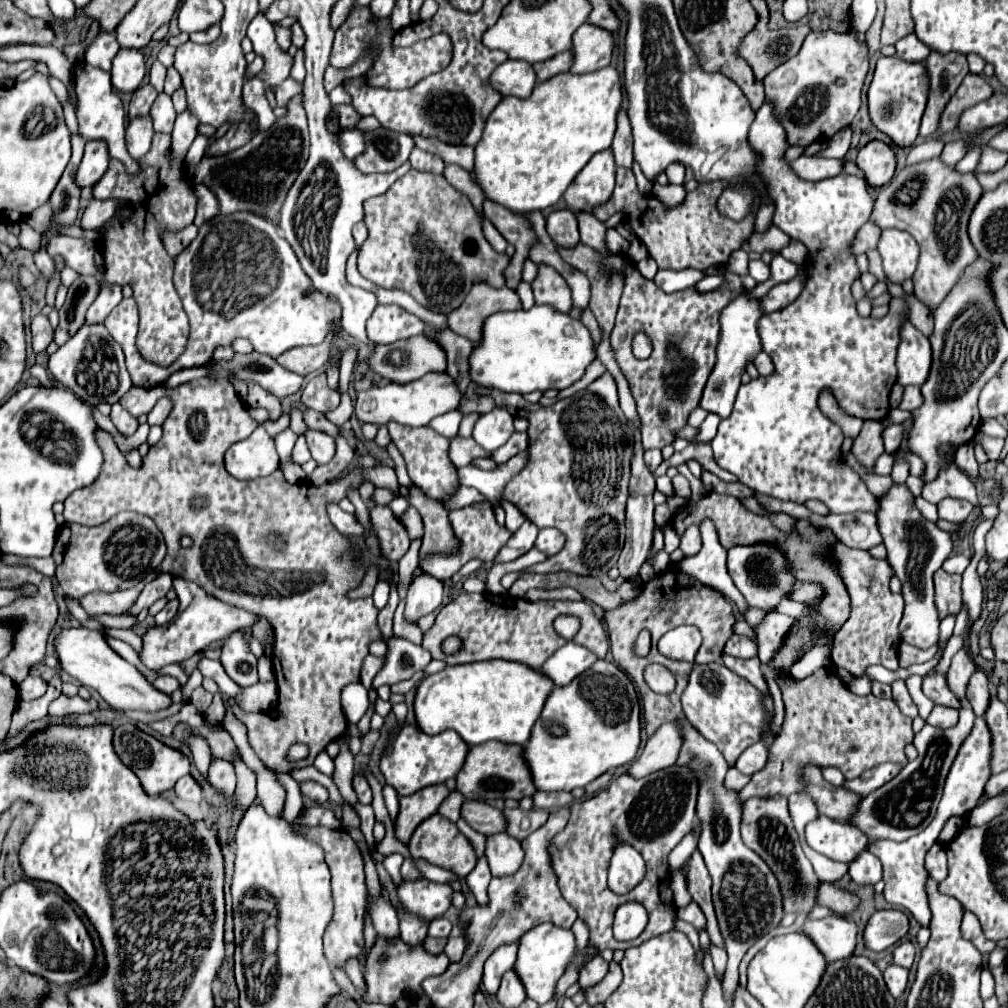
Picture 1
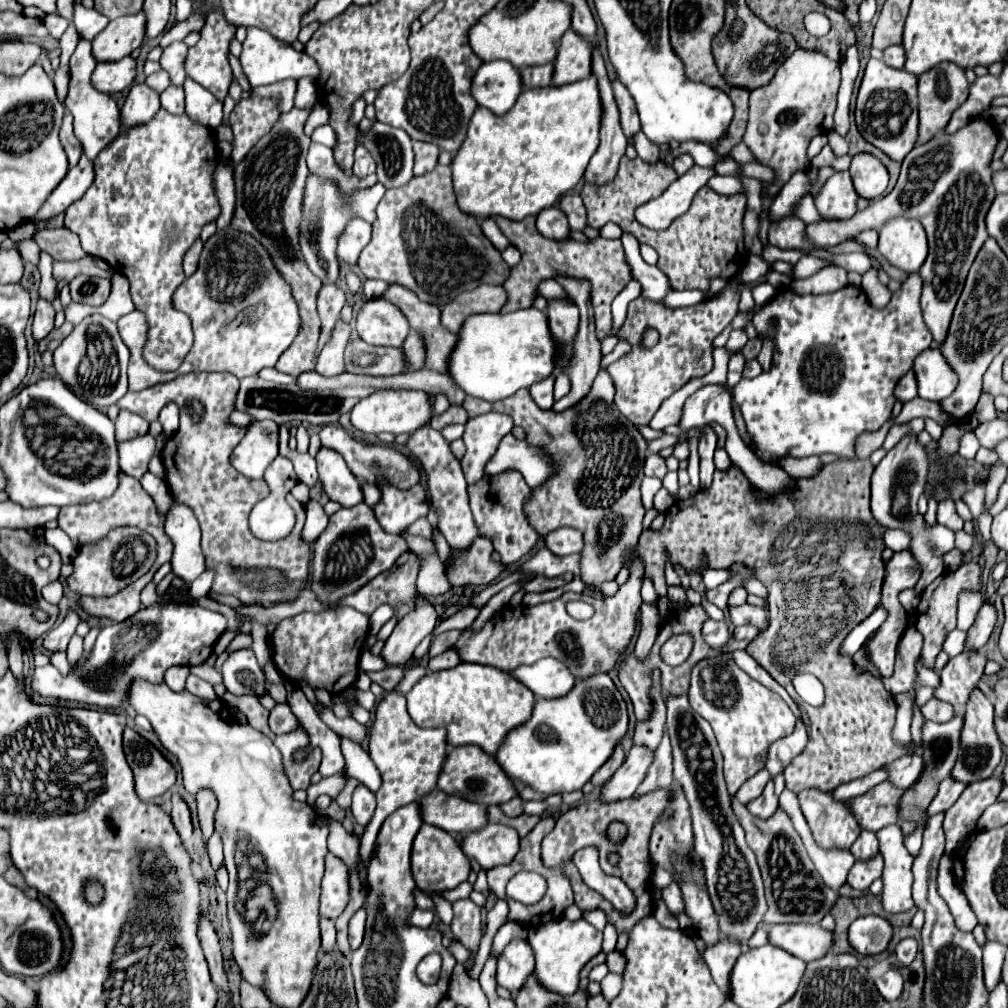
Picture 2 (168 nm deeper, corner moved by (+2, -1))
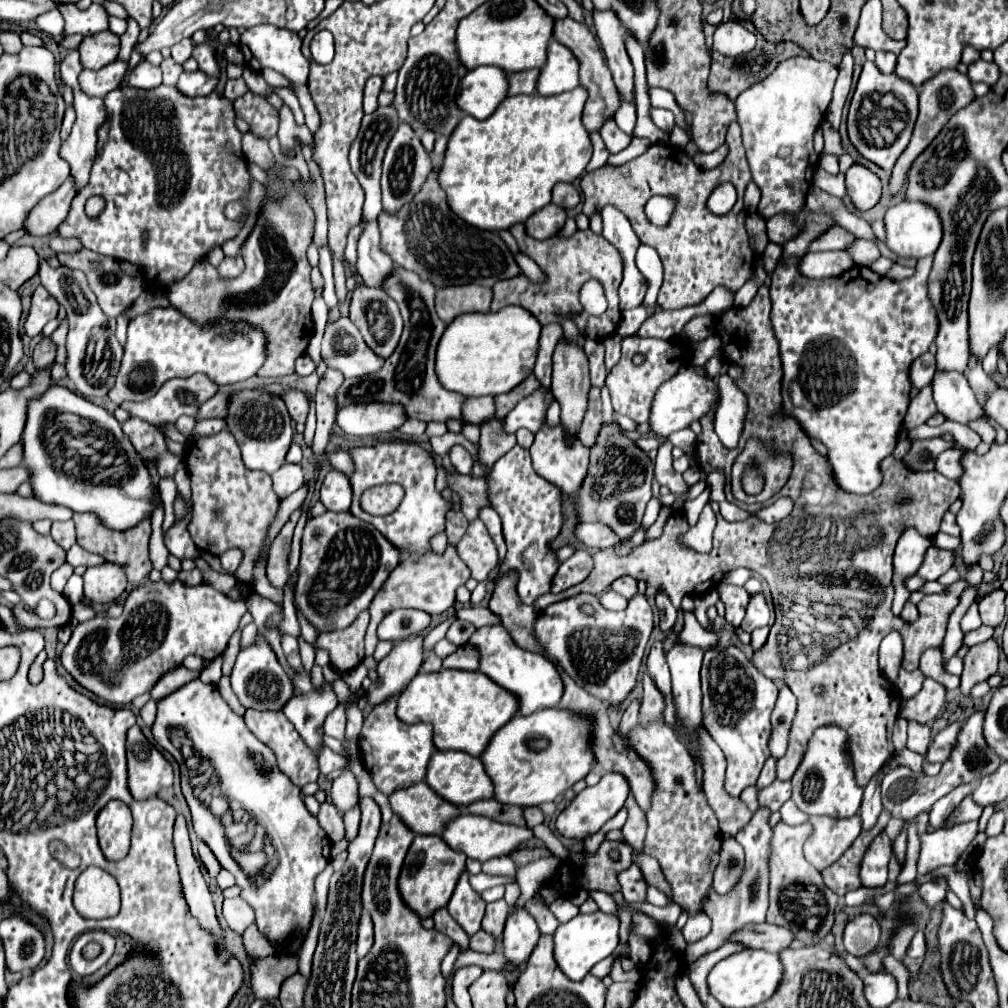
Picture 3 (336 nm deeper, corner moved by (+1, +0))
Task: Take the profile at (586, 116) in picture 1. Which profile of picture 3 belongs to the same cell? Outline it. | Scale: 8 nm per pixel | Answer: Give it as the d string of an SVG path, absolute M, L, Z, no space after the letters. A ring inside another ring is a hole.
M577 86L575 90L555 96L509 96L487 120L477 120L473 116L461 118L453 136L449 138L443 168L439 172L439 184L447 192L451 210L475 228L507 230L509 226L525 222L533 212L547 206L551 202L553 186L557 182L575 182L591 160L591 138L581 122L585 100L585 88Z

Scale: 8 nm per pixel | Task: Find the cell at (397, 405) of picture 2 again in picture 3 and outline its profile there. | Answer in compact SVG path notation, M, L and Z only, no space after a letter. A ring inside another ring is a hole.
M369 402L369 404L351 404L337 412L337 424L345 434L353 436L377 436L387 434L403 426L407 420L405 406Z

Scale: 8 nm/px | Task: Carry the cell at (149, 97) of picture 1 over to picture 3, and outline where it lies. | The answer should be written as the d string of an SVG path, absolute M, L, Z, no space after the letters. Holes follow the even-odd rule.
M165 58L165 60L161 62L161 70L163 70L163 84L175 86L179 74L183 72L183 66L177 64L177 62L173 62L173 58Z

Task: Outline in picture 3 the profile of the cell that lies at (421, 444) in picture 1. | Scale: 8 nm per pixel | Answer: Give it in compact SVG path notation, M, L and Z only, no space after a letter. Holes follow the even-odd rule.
M479 518L469 522L463 538L455 544L455 548L457 548L457 554L461 556L461 560L465 560L465 564L469 564L471 578L475 578L477 582L485 580L489 570L497 564L495 544L493 544L491 536L487 534L485 524Z

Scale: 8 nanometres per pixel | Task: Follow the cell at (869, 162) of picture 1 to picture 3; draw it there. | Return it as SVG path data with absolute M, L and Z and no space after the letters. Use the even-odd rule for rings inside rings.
M853 164L845 174L847 194L861 212L873 208L881 198L881 180L863 164Z

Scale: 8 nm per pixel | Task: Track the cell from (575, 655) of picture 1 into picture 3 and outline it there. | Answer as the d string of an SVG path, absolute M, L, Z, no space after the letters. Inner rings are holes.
M485 626L485 628L475 630L473 636L469 638L469 644L477 646L481 654L479 670L485 672L493 682L497 682L505 690L519 696L521 714L531 714L535 710L553 708L559 704L561 692L565 690L565 686L561 684L559 670L547 658L519 648L503 626Z

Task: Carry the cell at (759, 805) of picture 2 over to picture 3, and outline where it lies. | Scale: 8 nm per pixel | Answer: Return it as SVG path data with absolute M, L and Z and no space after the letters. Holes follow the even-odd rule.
M759 806L751 822L735 836L737 842L745 848L745 872L741 876L741 882L727 894L727 896L717 896L713 890L705 902L705 912L713 920L711 932L701 938L699 942L687 944L685 950L685 960L687 964L693 964L701 956L721 948L725 942L729 942L729 936L737 932L737 928L743 928L745 924L759 924L765 922L765 912L767 912L767 886L769 886L769 870L767 870L767 856L769 856L769 840L771 840L771 826L769 826L769 816L771 810L765 806Z

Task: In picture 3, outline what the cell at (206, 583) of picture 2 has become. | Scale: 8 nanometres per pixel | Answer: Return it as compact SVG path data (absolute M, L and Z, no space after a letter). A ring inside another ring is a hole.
M229 550L229 552L225 552L225 554L221 556L221 568L223 568L225 572L229 572L229 574L237 570L239 562L241 562L241 550Z

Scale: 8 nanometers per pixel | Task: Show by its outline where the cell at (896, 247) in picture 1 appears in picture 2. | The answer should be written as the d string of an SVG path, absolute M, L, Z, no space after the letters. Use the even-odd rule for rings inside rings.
M894 217L880 229L878 251L902 271L918 271L928 255L926 231L916 219Z

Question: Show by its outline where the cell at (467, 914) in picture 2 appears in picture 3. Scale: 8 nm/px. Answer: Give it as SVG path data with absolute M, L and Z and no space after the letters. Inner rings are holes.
M465 872L459 878L459 884L447 904L447 910L453 916L453 920L457 924L461 924L465 934L473 936L481 928L481 918L485 914L485 902L481 900L481 896L477 892L473 892L467 876L469 874Z

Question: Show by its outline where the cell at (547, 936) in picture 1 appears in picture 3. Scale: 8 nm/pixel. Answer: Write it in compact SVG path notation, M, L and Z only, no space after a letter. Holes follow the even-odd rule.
M601 910L595 914L577 914L573 920L559 924L553 934L553 942L555 942L553 956L555 956L555 962L561 968L561 972L573 982L583 980L583 976L597 962L611 956L611 952L615 950L617 940L619 940L617 930L619 930L619 920L615 916L603 914Z

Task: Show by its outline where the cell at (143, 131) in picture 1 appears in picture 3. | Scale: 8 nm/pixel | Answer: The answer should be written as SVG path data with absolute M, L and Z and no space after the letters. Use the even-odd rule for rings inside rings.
M141 62L131 74L129 74L129 86L149 90L157 88L161 84L161 70L159 66L151 66L149 62Z

